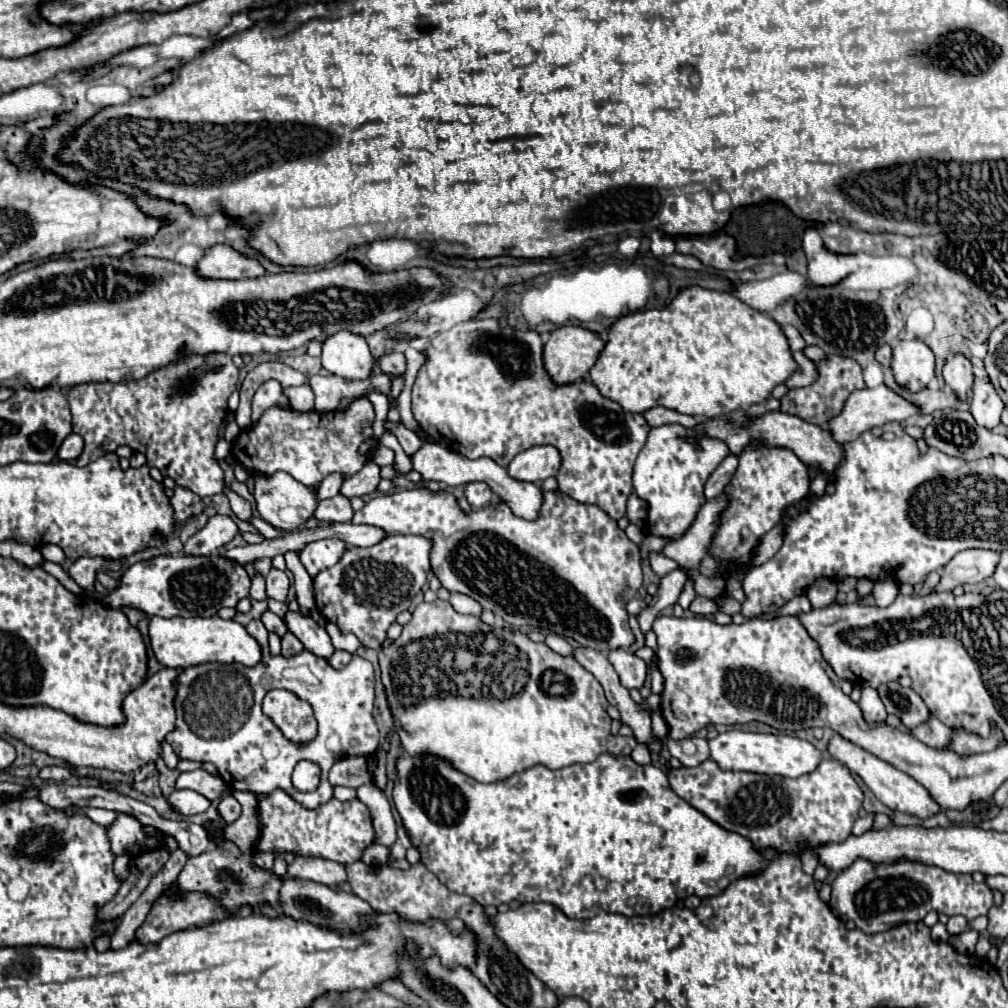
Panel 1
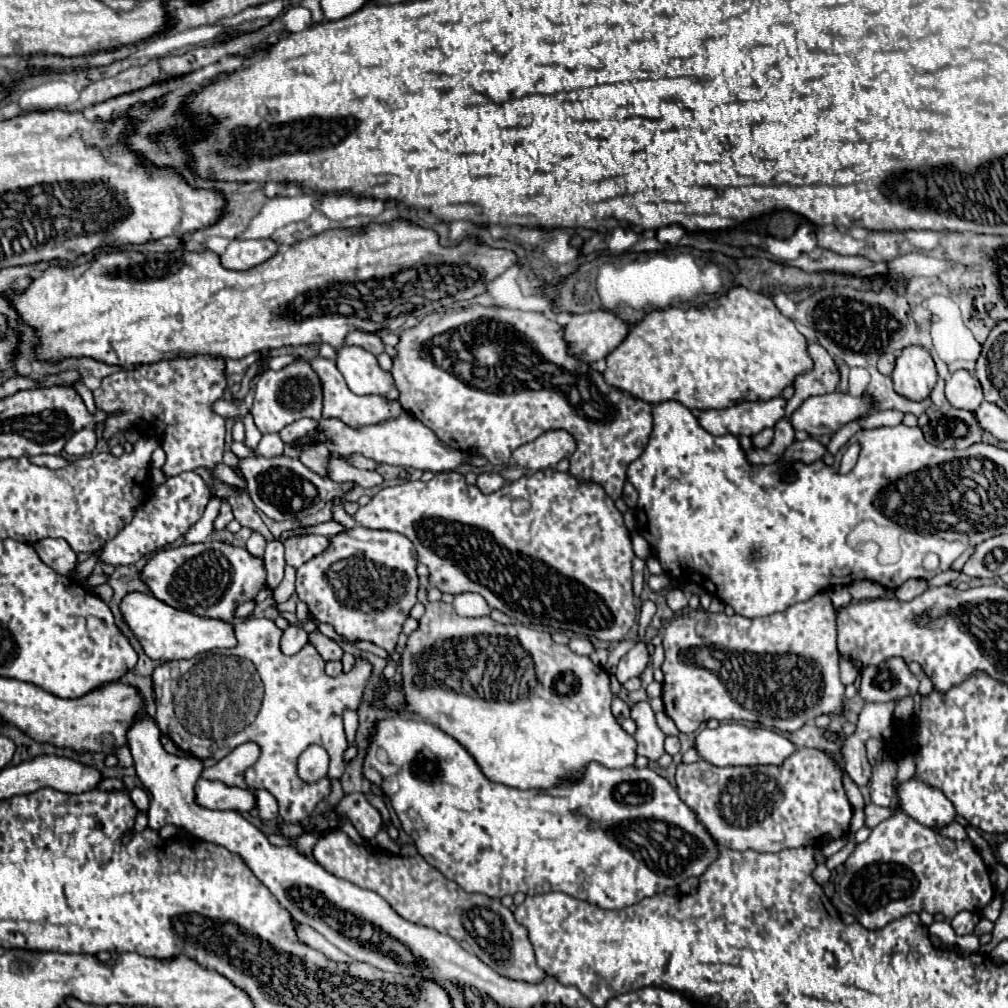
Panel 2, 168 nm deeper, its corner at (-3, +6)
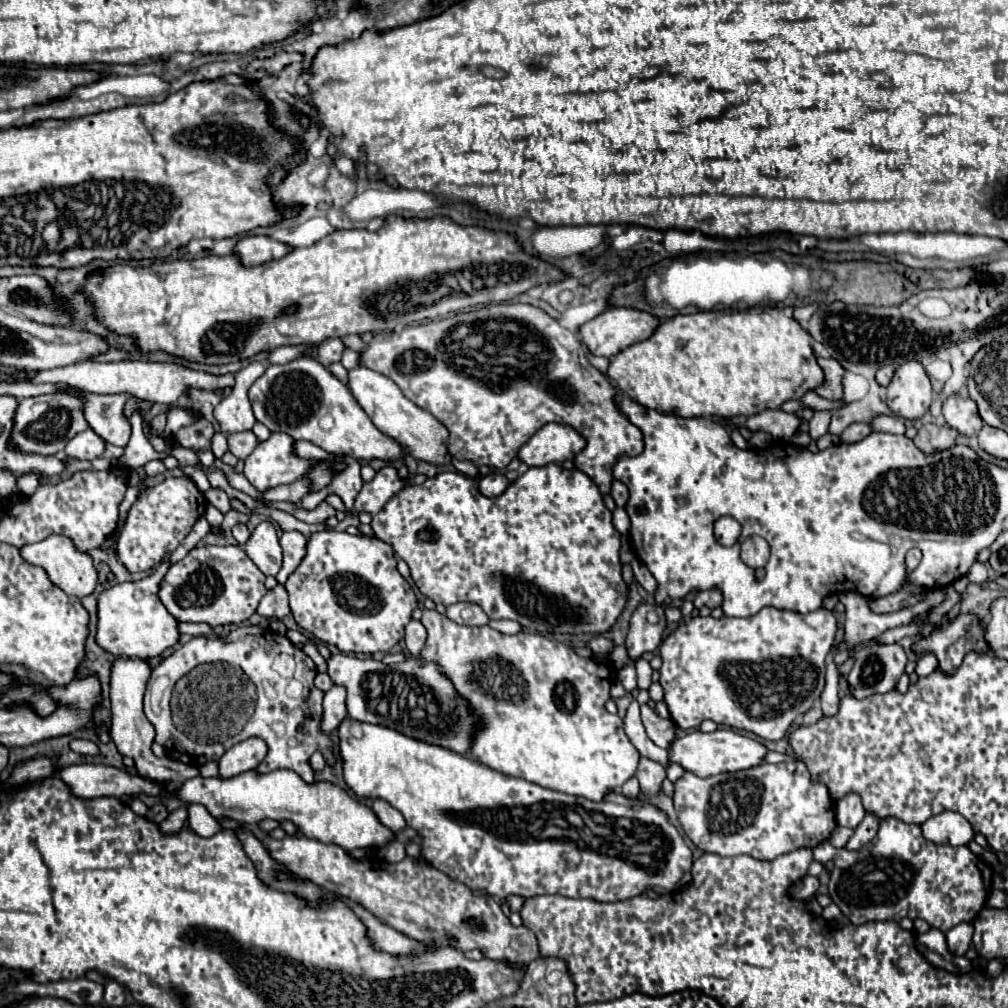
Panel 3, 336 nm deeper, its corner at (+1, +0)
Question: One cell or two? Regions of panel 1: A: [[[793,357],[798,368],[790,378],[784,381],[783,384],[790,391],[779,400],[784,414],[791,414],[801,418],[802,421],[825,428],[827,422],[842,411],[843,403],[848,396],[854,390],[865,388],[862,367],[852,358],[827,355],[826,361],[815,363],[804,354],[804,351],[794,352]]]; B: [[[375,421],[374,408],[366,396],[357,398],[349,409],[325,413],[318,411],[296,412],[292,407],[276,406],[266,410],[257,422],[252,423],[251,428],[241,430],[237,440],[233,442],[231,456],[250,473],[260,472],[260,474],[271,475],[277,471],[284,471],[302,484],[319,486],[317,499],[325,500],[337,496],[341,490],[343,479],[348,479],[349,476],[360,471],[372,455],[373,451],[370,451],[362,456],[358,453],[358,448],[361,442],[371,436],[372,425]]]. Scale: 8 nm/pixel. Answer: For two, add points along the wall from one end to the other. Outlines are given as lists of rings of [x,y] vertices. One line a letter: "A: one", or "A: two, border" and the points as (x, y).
A: two, border (817, 363), (817, 377), (808, 385), (795, 387), (790, 390)
B: two, border (345, 478), (340, 472), (333, 472), (319, 485)

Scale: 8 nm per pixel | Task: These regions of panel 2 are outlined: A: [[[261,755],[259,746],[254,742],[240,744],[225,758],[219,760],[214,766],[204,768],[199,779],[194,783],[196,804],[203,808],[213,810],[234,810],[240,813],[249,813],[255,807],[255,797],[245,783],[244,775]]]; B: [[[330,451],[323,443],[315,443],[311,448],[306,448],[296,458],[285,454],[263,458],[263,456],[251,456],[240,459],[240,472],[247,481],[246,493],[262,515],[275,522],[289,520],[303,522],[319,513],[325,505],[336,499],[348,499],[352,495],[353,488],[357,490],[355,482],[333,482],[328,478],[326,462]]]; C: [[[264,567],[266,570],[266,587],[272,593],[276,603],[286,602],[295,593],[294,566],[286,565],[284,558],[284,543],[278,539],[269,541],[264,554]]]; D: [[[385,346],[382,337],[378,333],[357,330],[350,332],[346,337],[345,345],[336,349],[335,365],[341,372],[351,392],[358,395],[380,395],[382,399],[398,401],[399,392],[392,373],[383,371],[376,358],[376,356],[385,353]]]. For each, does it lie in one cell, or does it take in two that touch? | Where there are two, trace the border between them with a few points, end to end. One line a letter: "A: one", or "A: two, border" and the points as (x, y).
A: two, border (199, 777), (220, 781), (228, 787), (246, 787)
B: two, border (297, 457), (306, 465), (327, 477)
C: two, border (286, 565), (278, 586), (271, 590)
D: two, border (345, 345), (360, 345), (375, 357)

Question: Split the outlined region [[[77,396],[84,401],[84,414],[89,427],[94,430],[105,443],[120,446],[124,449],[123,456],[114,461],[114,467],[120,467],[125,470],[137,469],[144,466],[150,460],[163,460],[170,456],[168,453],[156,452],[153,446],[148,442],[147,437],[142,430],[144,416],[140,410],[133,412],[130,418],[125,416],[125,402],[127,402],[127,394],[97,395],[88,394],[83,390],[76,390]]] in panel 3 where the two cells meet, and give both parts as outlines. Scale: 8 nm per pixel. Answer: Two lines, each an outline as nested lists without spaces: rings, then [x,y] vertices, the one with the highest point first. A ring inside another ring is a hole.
[[[76,390],[77,396],[84,401],[84,414],[89,427],[105,443],[125,449],[132,433],[129,418],[125,416],[127,394],[97,395]]]
[[[140,410],[131,414],[129,423],[131,423],[132,433],[129,444],[125,446],[123,456],[114,461],[114,467],[130,471],[144,466],[150,460],[163,460],[163,458],[170,456],[168,453],[156,452],[148,442],[142,430],[143,420],[144,416],[141,415]]]

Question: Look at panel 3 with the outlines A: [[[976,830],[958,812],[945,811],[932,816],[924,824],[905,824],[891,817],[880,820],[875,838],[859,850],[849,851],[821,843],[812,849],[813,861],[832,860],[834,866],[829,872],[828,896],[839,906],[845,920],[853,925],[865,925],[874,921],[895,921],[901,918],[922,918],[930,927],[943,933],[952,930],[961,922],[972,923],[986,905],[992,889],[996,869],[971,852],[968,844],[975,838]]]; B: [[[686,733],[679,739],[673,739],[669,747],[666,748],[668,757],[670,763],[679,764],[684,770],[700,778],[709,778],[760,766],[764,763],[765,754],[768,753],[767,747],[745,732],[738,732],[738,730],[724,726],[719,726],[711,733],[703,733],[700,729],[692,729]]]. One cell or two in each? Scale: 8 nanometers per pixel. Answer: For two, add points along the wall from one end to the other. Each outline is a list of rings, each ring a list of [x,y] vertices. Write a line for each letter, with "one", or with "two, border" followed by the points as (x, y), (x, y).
A: two, border (920, 825), (921, 832), (935, 843), (967, 846)
B: one

